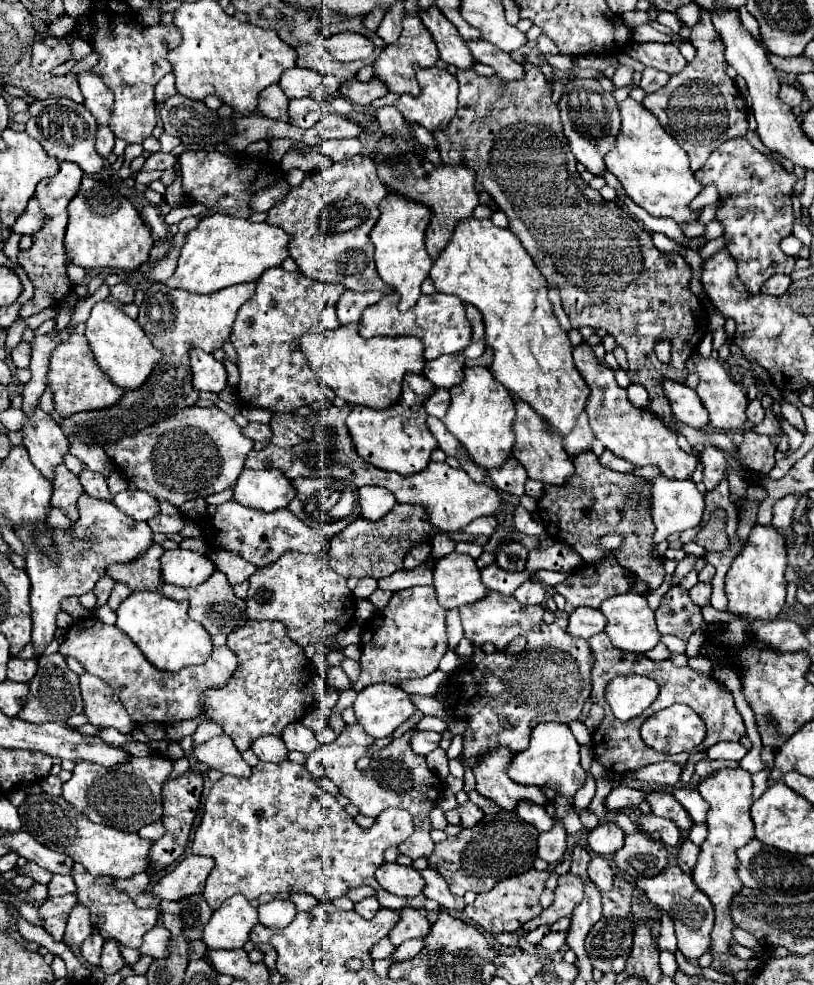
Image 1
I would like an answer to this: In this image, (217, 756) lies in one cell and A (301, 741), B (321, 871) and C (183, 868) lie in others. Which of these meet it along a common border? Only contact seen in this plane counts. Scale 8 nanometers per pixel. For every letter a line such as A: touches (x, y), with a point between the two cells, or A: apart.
A: apart
B: touches (239, 777)
C: apart

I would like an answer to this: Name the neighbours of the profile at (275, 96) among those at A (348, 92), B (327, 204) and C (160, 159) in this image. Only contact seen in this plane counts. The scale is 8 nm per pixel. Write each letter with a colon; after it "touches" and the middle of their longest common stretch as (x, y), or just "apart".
A: apart
B: apart
C: apart

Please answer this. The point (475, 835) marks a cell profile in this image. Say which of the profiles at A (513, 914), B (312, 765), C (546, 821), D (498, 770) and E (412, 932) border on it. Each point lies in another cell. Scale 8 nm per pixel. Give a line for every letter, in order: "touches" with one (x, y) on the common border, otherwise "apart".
A: touches (504, 879)
B: touches (432, 851)
C: touches (526, 821)
D: touches (507, 810)
E: apart

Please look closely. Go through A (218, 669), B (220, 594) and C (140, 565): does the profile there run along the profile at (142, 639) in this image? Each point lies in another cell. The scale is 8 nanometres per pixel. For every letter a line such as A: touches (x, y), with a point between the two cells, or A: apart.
A: touches (151, 663)
B: touches (187, 610)
C: touches (146, 589)

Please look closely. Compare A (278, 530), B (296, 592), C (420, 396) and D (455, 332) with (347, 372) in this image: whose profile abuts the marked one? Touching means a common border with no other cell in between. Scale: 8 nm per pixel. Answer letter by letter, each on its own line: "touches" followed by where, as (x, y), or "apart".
A: apart
B: apart
C: touches (396, 401)
D: touches (394, 336)

